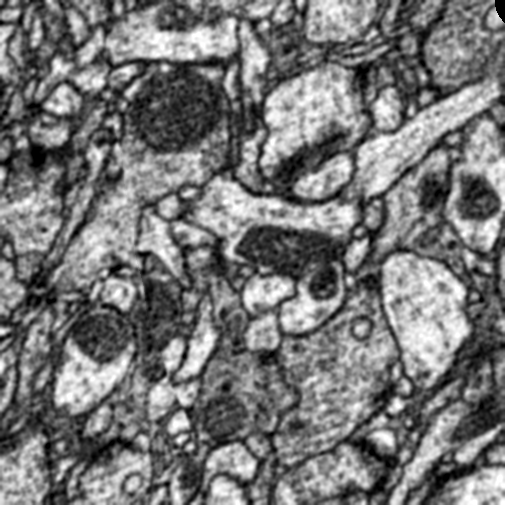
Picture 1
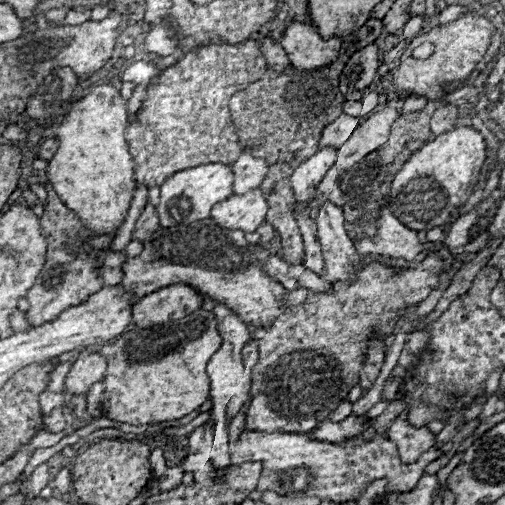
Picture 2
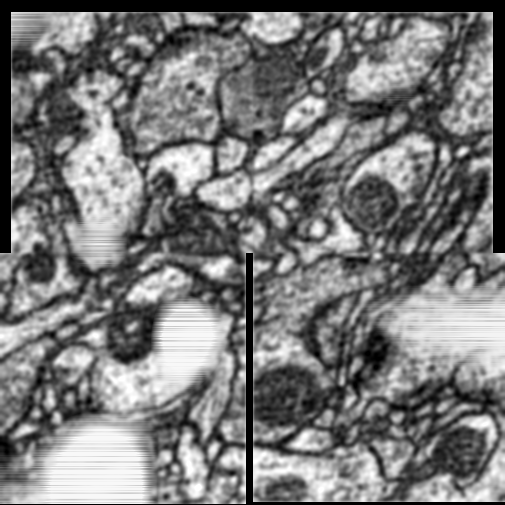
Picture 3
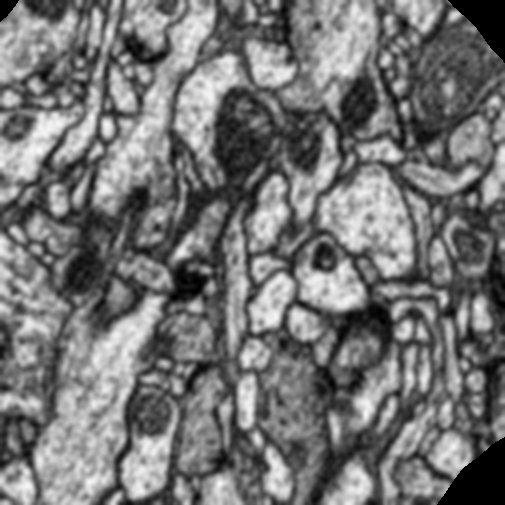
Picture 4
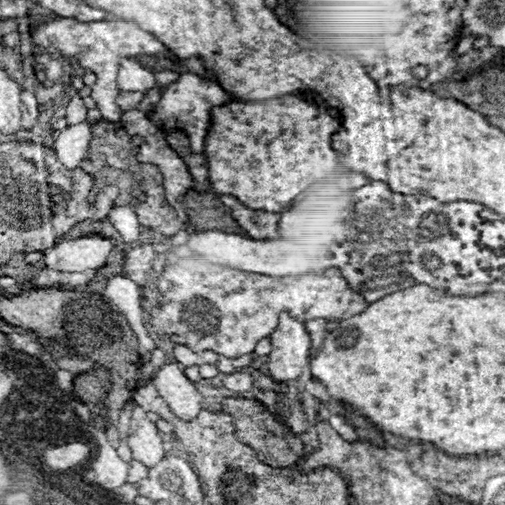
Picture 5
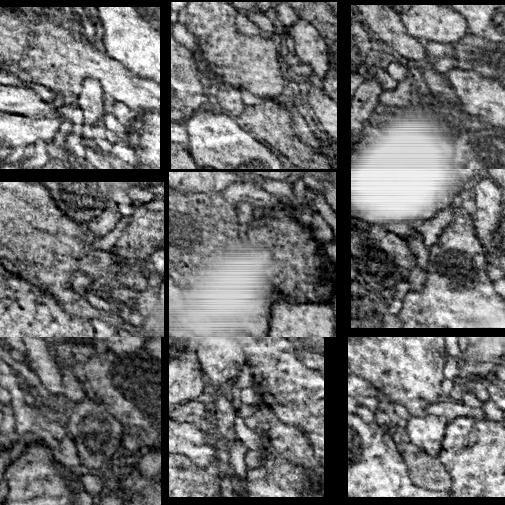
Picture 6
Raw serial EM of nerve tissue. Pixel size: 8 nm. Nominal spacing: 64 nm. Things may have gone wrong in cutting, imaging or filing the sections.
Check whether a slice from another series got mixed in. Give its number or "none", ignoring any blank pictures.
5

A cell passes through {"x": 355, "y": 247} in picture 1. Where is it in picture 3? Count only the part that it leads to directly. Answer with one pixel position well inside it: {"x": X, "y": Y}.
{"x": 153, "y": 223}

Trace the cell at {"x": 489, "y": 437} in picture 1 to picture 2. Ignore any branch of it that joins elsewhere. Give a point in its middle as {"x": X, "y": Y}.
{"x": 78, "y": 16}

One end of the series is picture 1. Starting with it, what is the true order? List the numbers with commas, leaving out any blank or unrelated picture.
1, 2, 3, 6, 4

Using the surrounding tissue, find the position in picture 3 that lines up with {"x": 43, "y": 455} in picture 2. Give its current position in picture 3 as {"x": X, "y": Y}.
{"x": 32, "y": 439}

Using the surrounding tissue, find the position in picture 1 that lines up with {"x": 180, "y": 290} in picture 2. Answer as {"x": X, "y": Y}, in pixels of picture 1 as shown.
{"x": 310, "y": 202}

